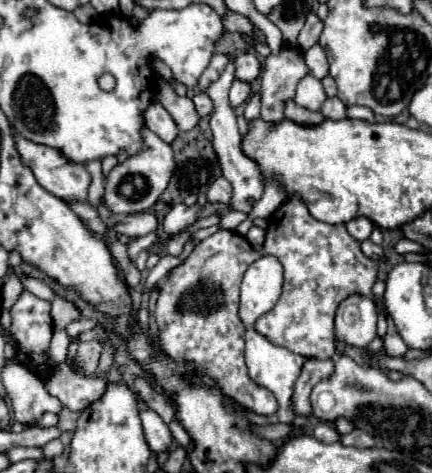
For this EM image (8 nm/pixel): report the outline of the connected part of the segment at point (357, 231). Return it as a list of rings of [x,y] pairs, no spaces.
[[[354,218],[354,220],[350,220],[348,224],[346,224],[346,228],[348,228],[348,232],[356,238],[356,240],[368,240],[368,236],[370,236],[370,232],[372,232],[372,222],[368,220],[368,218]]]

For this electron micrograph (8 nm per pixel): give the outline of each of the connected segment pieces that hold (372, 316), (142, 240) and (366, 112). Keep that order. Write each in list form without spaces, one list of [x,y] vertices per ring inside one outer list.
[[[362,294],[348,296],[336,312],[336,338],[350,346],[366,348],[376,336],[376,318],[378,310],[372,298]]]
[[[151,232],[145,236],[136,237],[132,239],[127,245],[127,254],[132,261],[137,259],[138,254],[145,249],[148,249],[156,240],[157,235]]]
[[[350,106],[348,108],[348,118],[358,118],[358,120],[374,122],[374,112],[370,108],[364,108],[364,106]]]

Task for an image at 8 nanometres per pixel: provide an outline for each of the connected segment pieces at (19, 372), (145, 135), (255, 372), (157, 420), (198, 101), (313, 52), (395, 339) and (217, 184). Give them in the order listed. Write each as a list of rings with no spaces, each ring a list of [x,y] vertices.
[[[8,360],[2,366],[2,382],[12,400],[12,410],[18,422],[34,424],[46,410],[62,410],[62,402],[46,392],[42,380],[30,368]]]
[[[142,128],[142,144],[144,148],[140,152],[128,156],[124,162],[114,166],[104,178],[102,202],[114,214],[134,214],[152,208],[170,182],[170,172],[174,172],[174,154],[170,144],[162,142],[148,128]]]
[[[246,326],[246,366],[248,366],[248,374],[254,382],[258,382],[260,386],[268,388],[270,392],[274,392],[276,400],[278,400],[278,411],[271,416],[263,416],[254,413],[252,410],[244,408],[249,420],[257,425],[268,424],[290,424],[297,416],[292,410],[292,392],[294,392],[294,382],[298,380],[300,372],[302,372],[302,366],[308,358],[306,356],[300,356],[300,354],[294,354],[294,352],[288,352],[288,350],[282,350],[274,344],[270,344],[264,336],[260,336],[254,326]]]
[[[142,410],[140,412],[142,426],[144,426],[144,436],[152,452],[166,452],[168,446],[172,444],[172,434],[166,426],[166,422],[154,412],[154,410]]]
[[[196,92],[196,94],[194,94],[194,98],[192,98],[192,102],[194,102],[196,112],[198,112],[200,116],[208,116],[208,114],[210,114],[212,104],[210,104],[210,98],[208,98],[208,96],[204,96],[202,92]]]
[[[318,44],[312,46],[308,52],[304,52],[304,60],[306,60],[306,66],[314,78],[328,76],[328,60]]]
[[[388,318],[388,332],[384,336],[384,350],[386,350],[388,356],[404,356],[406,350],[408,350],[408,346],[400,338],[400,334],[396,332],[396,326],[390,318]]]
[[[223,176],[216,178],[216,180],[209,185],[206,196],[208,196],[208,202],[228,204],[228,200],[230,200],[230,182]]]

